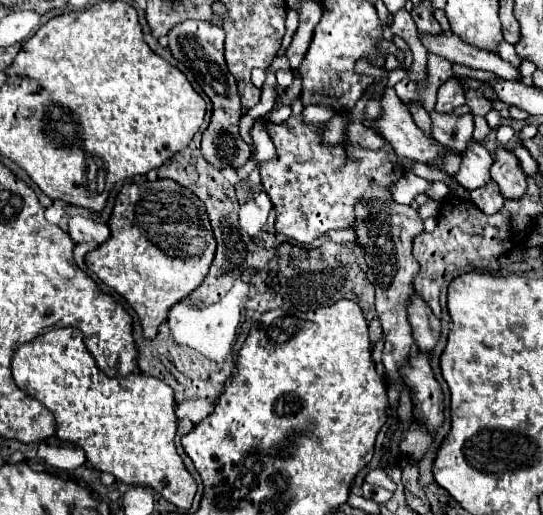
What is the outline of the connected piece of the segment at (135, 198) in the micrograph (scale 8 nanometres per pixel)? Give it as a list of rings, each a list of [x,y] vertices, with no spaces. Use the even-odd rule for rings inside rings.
[[[157,179],[153,183],[145,181],[139,185],[137,183],[123,185],[115,199],[115,207],[109,219],[109,229],[111,229],[109,239],[103,245],[99,245],[95,251],[85,255],[85,265],[105,285],[109,285],[119,295],[125,297],[125,301],[137,311],[141,319],[143,337],[153,339],[157,335],[159,325],[167,319],[167,311],[171,309],[171,305],[185,299],[203,283],[207,269],[213,261],[215,239],[207,219],[205,205],[195,193],[181,187],[173,179]]]

